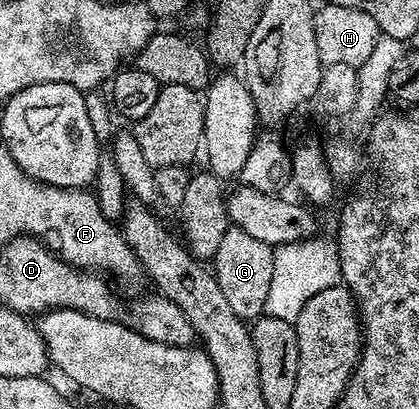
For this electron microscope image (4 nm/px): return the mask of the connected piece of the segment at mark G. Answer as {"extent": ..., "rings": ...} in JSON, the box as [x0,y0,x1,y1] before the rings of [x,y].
{"extent":[212,226,274,321],"rings":[[[231,226],[220,240],[220,249],[216,249],[212,260],[212,270],[220,285],[228,306],[236,312],[236,317],[244,321],[253,321],[263,314],[268,301],[268,288],[272,285],[274,268],[274,248],[256,241],[256,237],[244,233],[244,229]]]}

